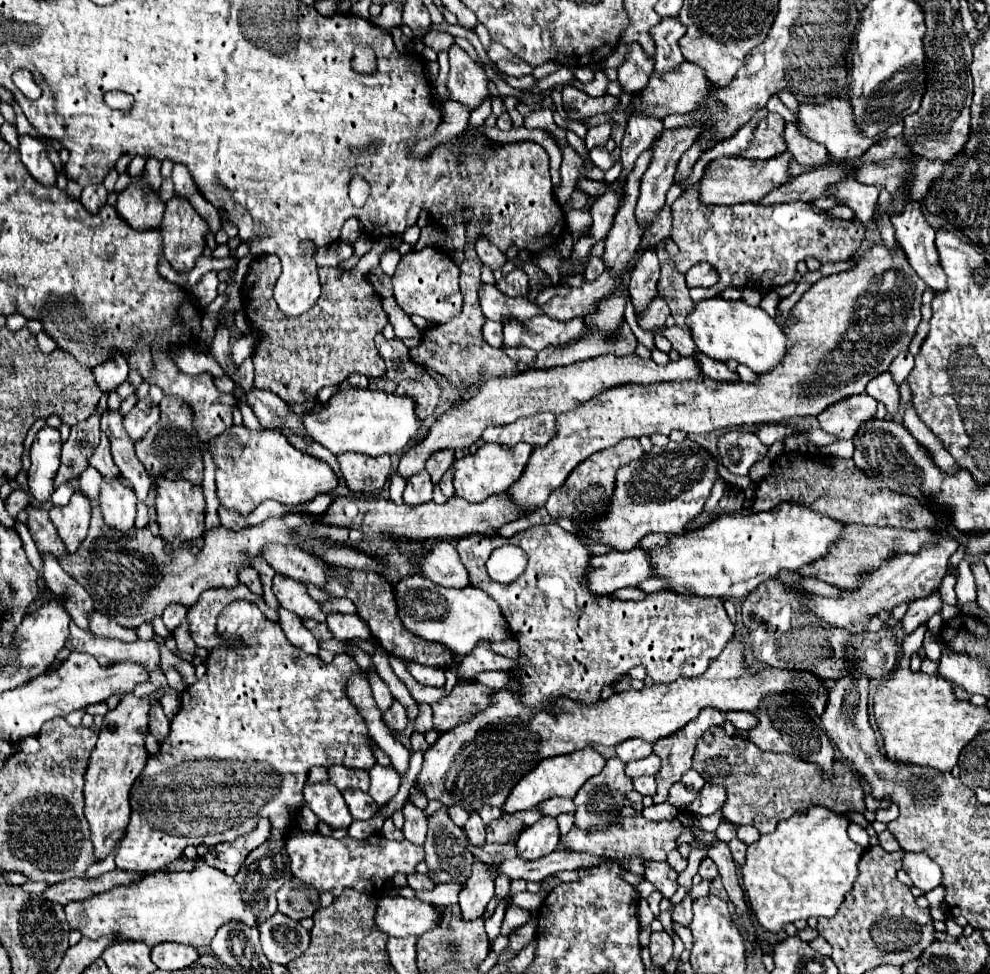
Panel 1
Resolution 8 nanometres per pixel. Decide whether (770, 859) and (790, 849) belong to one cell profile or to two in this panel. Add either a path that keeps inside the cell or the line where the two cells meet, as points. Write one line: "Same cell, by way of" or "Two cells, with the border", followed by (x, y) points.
Same cell, by way of (772, 849)

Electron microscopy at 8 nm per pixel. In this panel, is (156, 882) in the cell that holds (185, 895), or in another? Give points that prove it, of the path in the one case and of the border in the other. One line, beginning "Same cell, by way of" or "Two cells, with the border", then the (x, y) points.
Same cell, by way of (171, 890)

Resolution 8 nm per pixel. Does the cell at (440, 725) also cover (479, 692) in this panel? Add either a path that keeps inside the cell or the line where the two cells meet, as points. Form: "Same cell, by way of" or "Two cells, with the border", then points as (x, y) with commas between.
Same cell, by way of (459, 711)

